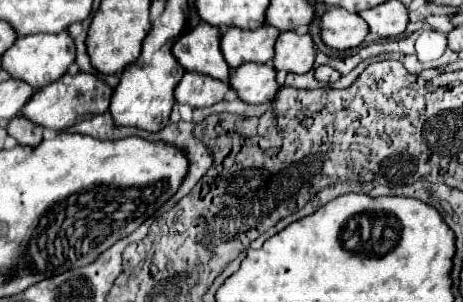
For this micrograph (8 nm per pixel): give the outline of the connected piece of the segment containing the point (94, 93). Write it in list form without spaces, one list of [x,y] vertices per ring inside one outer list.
[[[78,72],[74,74],[66,74],[62,76],[62,80],[58,80],[58,84],[48,84],[46,88],[40,88],[34,92],[32,100],[22,108],[22,114],[28,116],[34,124],[44,126],[44,128],[52,128],[56,132],[70,128],[72,124],[86,120],[90,116],[96,114],[104,114],[110,106],[110,96],[112,96],[112,88],[96,74],[90,72]]]

